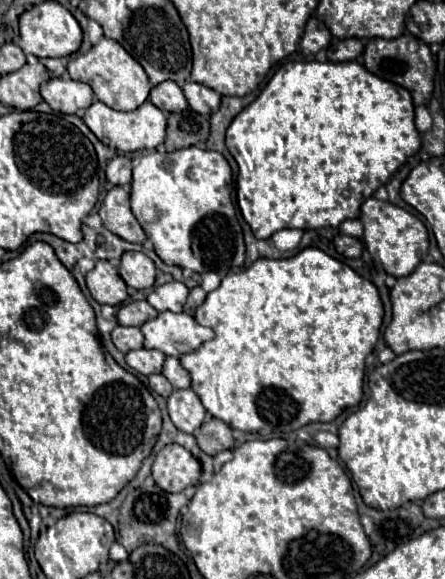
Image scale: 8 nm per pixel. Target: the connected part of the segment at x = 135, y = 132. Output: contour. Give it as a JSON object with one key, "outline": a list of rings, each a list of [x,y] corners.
{"outline":[[[95,100],[87,110],[85,110],[85,116],[83,116],[83,122],[89,126],[89,130],[109,148],[115,148],[115,150],[121,150],[121,152],[128,152],[132,155],[132,180],[133,180],[133,168],[139,164],[141,156],[149,154],[149,152],[158,152],[157,147],[160,144],[164,144],[166,135],[167,119],[163,116],[163,112],[151,102],[151,100],[145,100],[137,110],[131,110],[131,112],[117,112],[113,108],[109,108],[107,104]]]}

